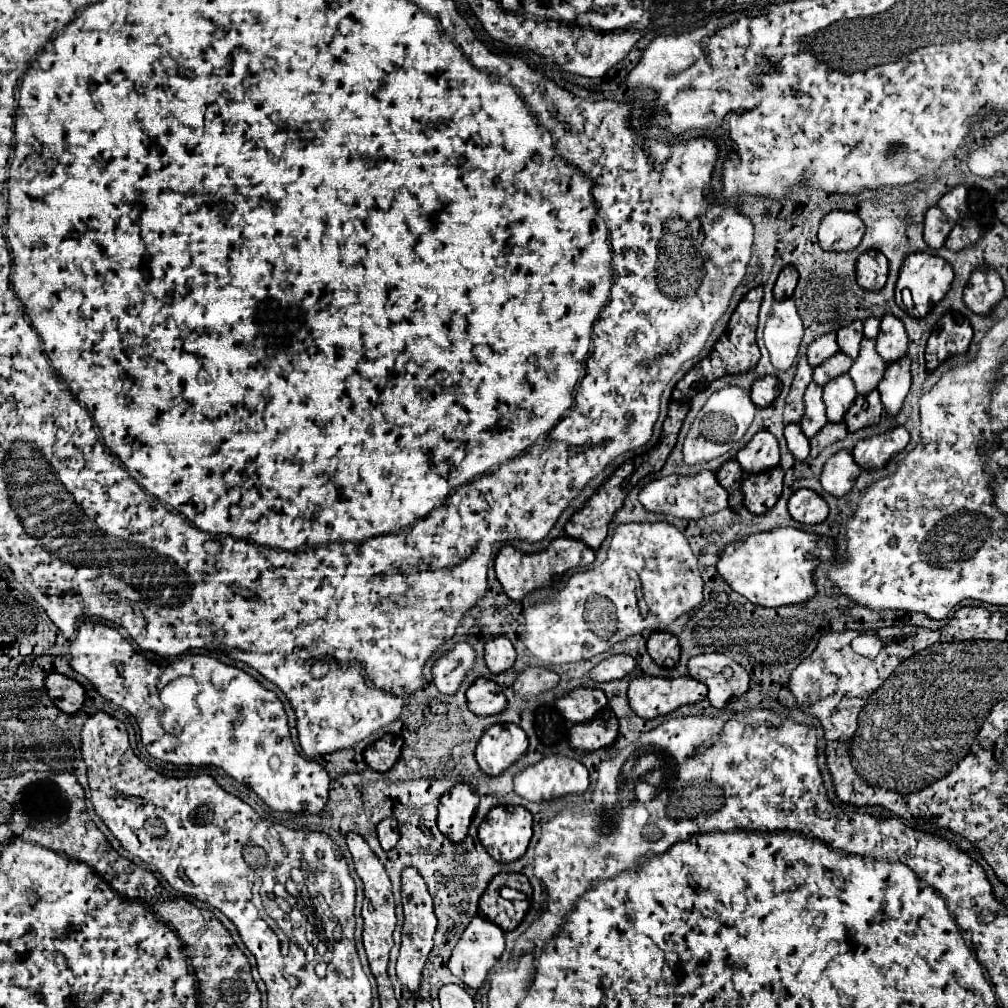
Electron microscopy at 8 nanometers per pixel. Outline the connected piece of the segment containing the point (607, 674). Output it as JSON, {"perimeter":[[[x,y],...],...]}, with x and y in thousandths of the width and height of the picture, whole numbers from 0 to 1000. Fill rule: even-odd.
{"perimeter":[[[608,650],[600,656],[596,656],[592,662],[586,664],[586,674],[592,678],[600,678],[600,676],[612,676],[618,674],[622,668],[630,666],[632,658],[626,650]]]}

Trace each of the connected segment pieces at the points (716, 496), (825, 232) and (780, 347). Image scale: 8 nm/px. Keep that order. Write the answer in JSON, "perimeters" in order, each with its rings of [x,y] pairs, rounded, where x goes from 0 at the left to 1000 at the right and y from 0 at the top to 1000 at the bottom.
{"perimeters":[[[[695,467],[688,473],[664,471],[664,473],[656,473],[652,477],[646,477],[634,489],[634,497],[646,509],[668,511],[668,513],[674,513],[674,515],[695,515],[699,511],[707,511],[707,509],[721,503],[721,487],[711,479],[709,469]]],[[[826,209],[814,219],[813,243],[818,249],[842,251],[854,241],[856,231],[858,231],[858,223],[848,211]]],[[[787,297],[769,299],[759,322],[759,344],[771,368],[781,368],[787,362],[795,336],[797,322]]]]}

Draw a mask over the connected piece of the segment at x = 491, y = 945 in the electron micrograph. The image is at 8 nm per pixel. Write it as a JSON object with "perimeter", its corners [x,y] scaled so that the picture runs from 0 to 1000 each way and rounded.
{"perimeter":[[[471,910],[451,938],[445,951],[445,961],[465,981],[475,981],[483,965],[495,953],[499,941],[499,924],[487,914]]]}

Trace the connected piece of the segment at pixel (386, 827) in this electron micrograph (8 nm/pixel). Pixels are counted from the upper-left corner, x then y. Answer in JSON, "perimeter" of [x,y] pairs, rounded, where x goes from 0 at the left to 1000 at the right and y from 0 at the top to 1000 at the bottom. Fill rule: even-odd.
{"perimeter":[[[380,813],[376,818],[374,818],[374,828],[376,828],[376,834],[378,834],[378,840],[382,844],[388,844],[394,834],[396,834],[396,822],[394,822],[394,814],[392,813]]]}

